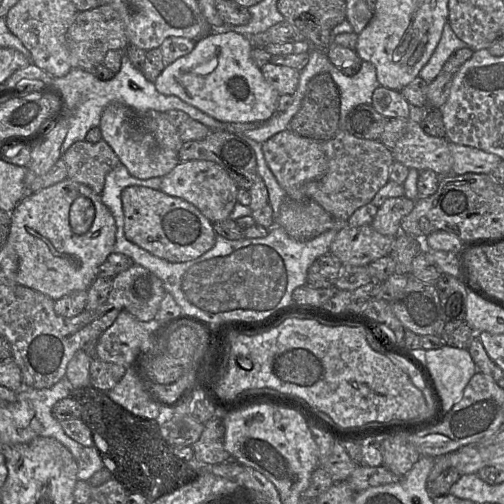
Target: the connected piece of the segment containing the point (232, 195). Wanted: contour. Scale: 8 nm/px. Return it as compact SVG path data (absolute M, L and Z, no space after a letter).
M190 160L179 162L168 174L163 176L160 190L191 203L211 223L214 223L229 218L237 202L238 186L218 164L207 160Z

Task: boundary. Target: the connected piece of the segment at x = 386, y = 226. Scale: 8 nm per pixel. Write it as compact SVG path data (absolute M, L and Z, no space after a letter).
M392 197L378 208L372 221L373 228L380 234L396 237L401 232L401 221L415 206L415 201L405 197Z

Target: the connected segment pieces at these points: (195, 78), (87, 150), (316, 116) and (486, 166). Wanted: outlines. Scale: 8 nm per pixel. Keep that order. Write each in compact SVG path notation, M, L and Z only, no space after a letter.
M234 31L211 32L197 40L189 54L164 68L154 83L156 90L176 96L220 122L266 122L276 114L280 95L252 61L252 48L249 37L245 35Z
M103 139L97 143L86 140L73 143L61 159L67 166L67 178L89 186L96 194L101 194L106 175L121 161Z
M328 73L314 76L300 108L288 125L291 132L317 141L328 141L339 131L340 95Z
M449 143L449 147L453 157L453 174L490 174L503 161L495 154L474 147L455 143Z

